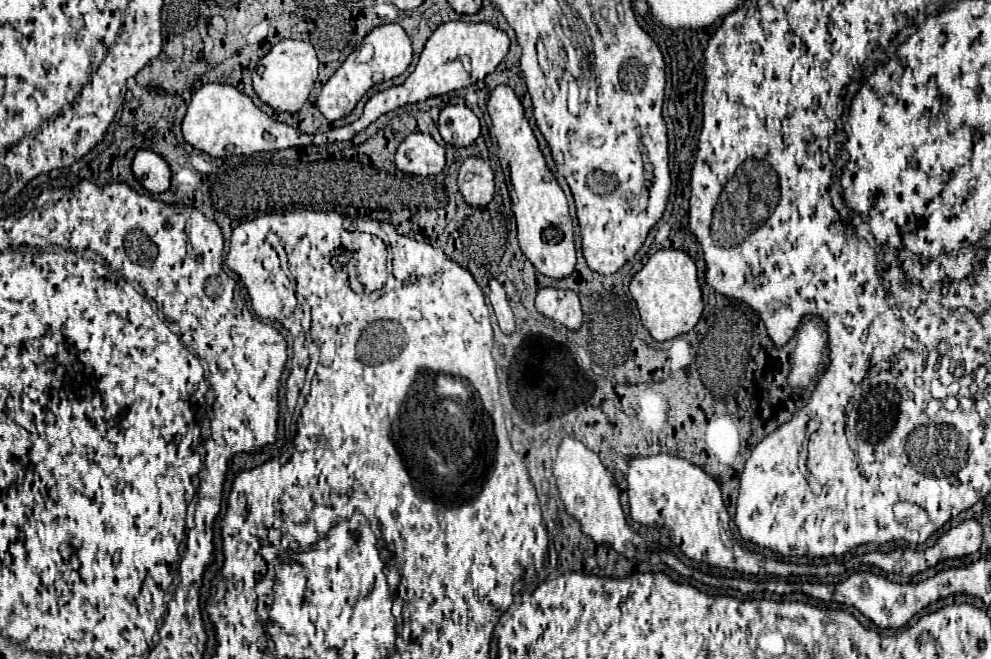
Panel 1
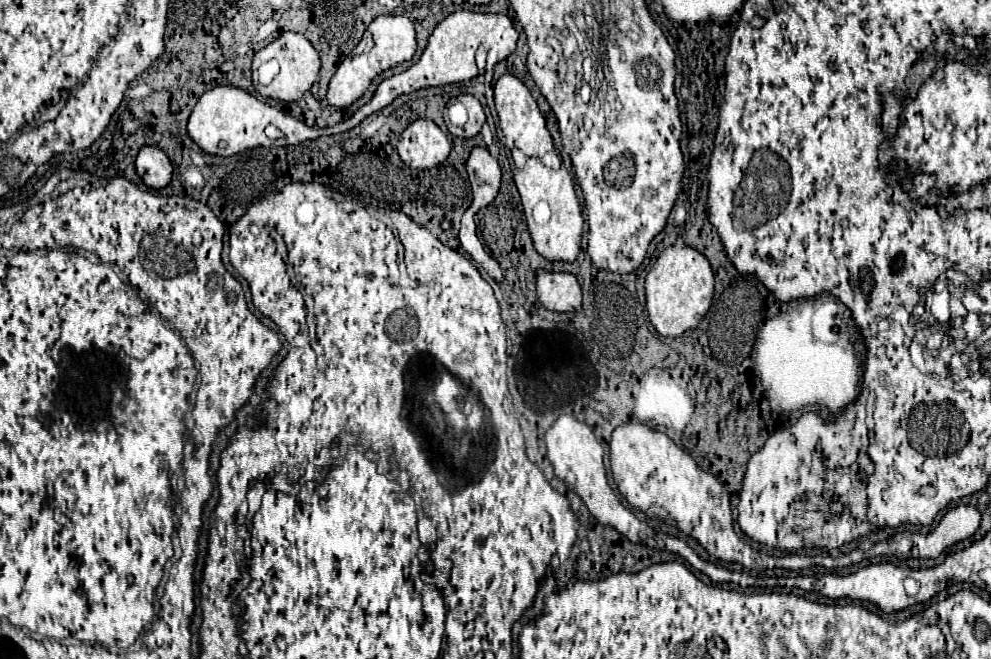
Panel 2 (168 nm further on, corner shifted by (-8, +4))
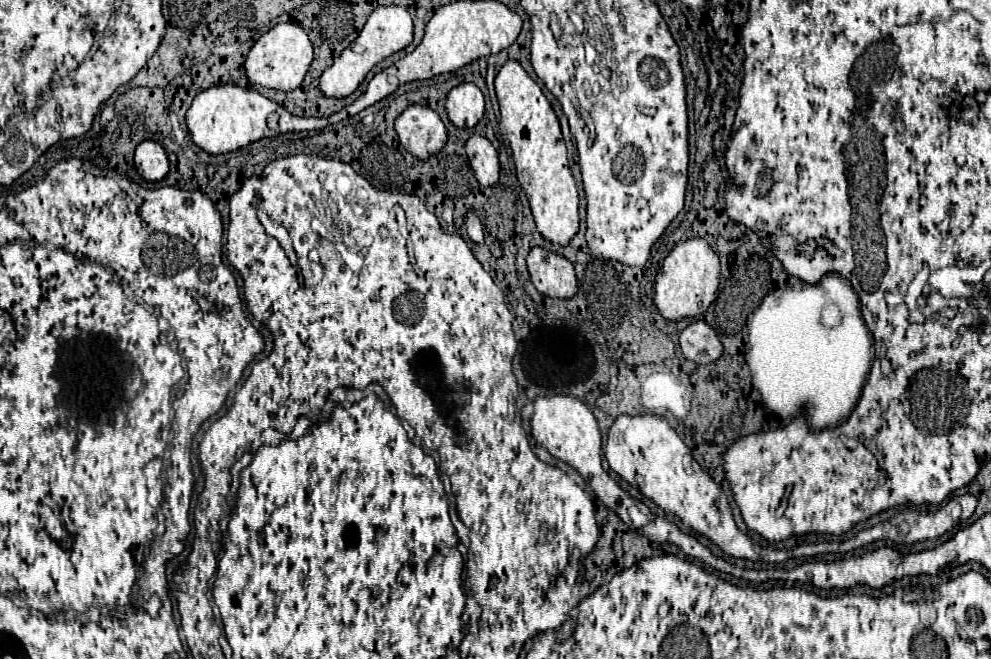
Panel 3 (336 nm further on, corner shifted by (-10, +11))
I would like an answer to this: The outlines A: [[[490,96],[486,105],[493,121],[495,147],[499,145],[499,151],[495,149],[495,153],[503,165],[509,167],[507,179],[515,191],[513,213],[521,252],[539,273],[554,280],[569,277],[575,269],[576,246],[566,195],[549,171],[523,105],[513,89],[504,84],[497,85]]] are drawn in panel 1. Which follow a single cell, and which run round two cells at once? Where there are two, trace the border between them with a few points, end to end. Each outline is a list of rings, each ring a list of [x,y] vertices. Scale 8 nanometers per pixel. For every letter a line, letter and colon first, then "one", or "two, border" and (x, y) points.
A: one

